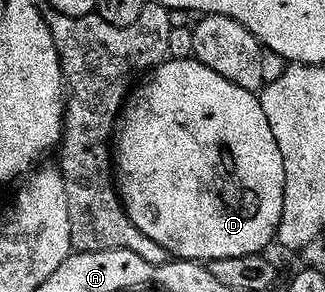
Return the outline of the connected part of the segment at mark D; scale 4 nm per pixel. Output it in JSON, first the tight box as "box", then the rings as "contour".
{"box":[113,59,287,263],"contour":[[[194,59],[164,61],[128,97],[123,112],[119,114],[119,124],[113,138],[113,172],[119,197],[123,200],[129,219],[133,219],[137,231],[141,231],[141,235],[149,235],[153,243],[165,247],[165,251],[172,258],[196,263],[210,263],[217,259],[241,259],[245,255],[257,255],[267,251],[271,241],[273,245],[276,240],[287,192],[285,191],[285,163],[281,159],[281,147],[277,147],[277,139],[273,139],[273,127],[269,127],[269,119],[261,111],[261,101],[258,96],[244,89],[236,89],[233,83],[229,83],[229,79],[217,75],[217,71],[205,67],[199,61]]]}

